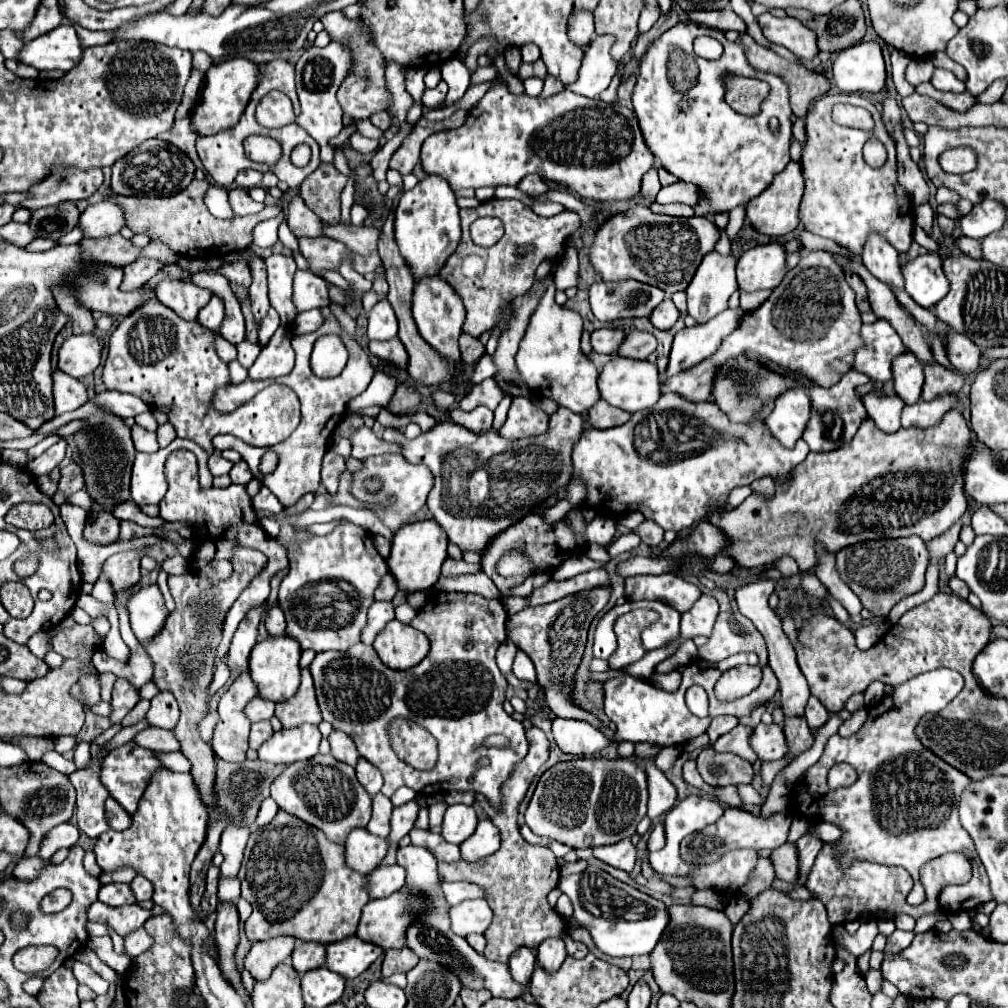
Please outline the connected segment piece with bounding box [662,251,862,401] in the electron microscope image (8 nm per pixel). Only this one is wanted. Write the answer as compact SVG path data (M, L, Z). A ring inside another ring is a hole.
M808 251L800 263L786 273L782 285L778 285L756 311L746 313L742 325L722 341L712 357L668 377L662 383L662 391L678 393L688 401L708 401L716 369L740 353L766 357L806 375L820 387L832 387L854 367L854 353L862 347L860 327L862 319L854 303L854 291L844 281L842 267L828 251Z

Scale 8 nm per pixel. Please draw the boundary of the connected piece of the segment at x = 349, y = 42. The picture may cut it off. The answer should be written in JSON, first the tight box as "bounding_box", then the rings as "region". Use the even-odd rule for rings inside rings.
{"bounding_box":[322,11,392,121],"region":[[[342,11],[326,13],[322,17],[322,23],[324,23],[324,29],[328,31],[330,39],[338,41],[344,49],[348,49],[352,53],[350,73],[342,81],[342,85],[340,85],[340,89],[336,93],[342,111],[352,121],[356,121],[356,119],[368,119],[372,113],[378,113],[378,111],[388,111],[388,107],[392,103],[392,95],[390,95],[390,91],[386,87],[386,77],[384,77],[386,59],[378,51],[378,47],[374,45],[374,41],[370,37],[368,29],[364,27],[364,23],[360,19],[348,19]]]}

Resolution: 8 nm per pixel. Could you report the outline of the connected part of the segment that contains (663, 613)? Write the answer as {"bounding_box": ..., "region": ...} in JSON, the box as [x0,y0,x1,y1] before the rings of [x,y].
{"bounding_box":[604,601,680,651],"region":[[[626,601],[624,605],[616,605],[612,607],[604,617],[620,617],[628,611],[634,611],[634,609],[654,609],[658,613],[658,621],[654,621],[652,625],[648,625],[644,631],[642,631],[642,643],[644,643],[644,649],[650,651],[650,649],[658,649],[658,647],[664,647],[666,643],[678,639],[678,633],[680,633],[680,613],[676,609],[672,609],[670,605],[662,603],[662,601]]]}

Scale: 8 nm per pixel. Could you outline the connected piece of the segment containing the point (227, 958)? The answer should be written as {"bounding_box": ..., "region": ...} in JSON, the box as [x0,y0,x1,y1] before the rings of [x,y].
{"bounding_box":[214,905,248,1001],"region":[[[218,905],[216,913],[218,917],[216,917],[216,927],[214,927],[214,943],[218,951],[218,957],[216,957],[218,967],[222,969],[222,975],[226,977],[226,981],[230,981],[230,985],[236,989],[236,993],[242,995],[244,1001],[248,1001],[240,971],[236,969],[236,961],[234,961],[234,953],[240,941],[238,911],[234,905]]]}

